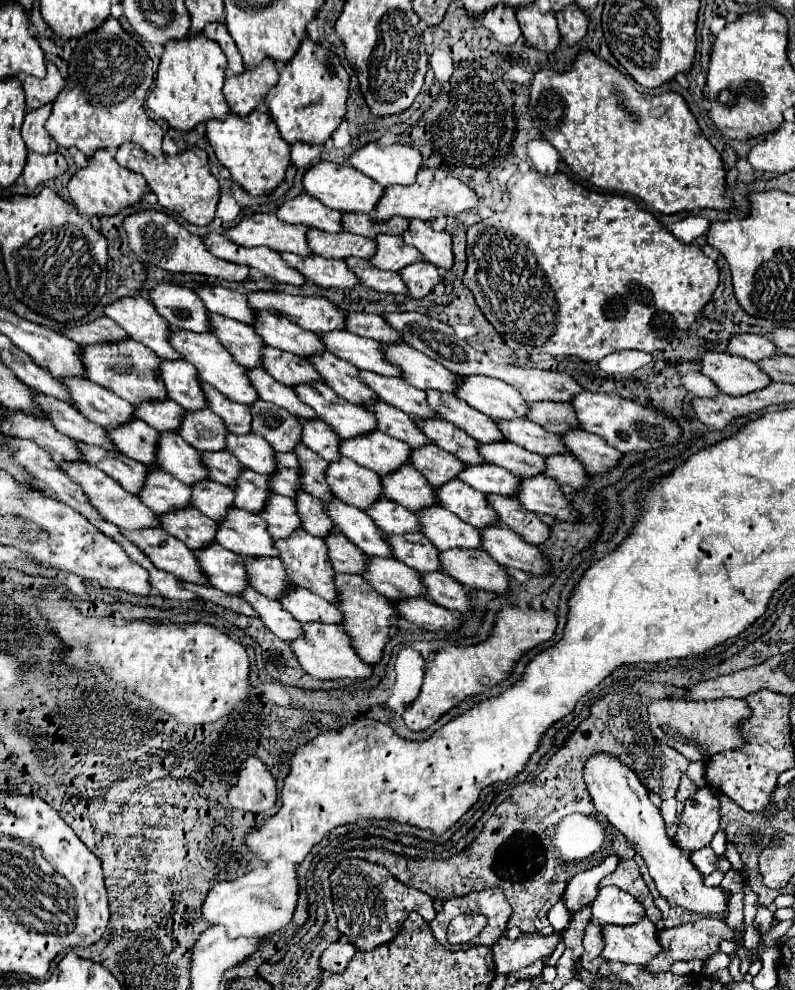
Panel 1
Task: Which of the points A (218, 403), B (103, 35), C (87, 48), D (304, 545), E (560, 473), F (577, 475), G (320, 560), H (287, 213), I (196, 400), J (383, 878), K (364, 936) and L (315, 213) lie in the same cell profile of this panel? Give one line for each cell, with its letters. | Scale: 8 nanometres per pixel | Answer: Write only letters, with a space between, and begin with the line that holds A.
A
B C
D G
E F
H L
I
J K

